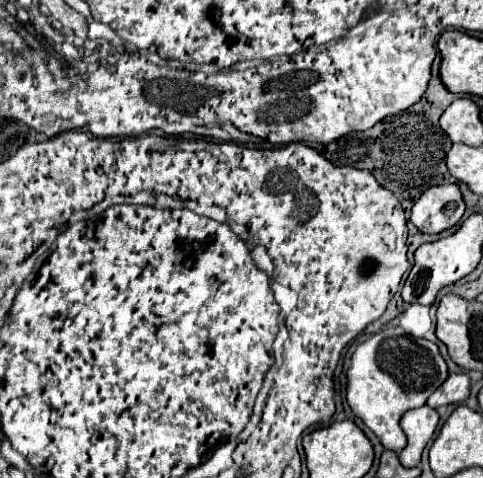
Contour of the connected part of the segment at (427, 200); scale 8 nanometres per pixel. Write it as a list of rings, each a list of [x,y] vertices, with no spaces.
[[[441,184],[425,190],[411,210],[411,222],[425,234],[439,234],[455,226],[465,212],[457,184]]]

